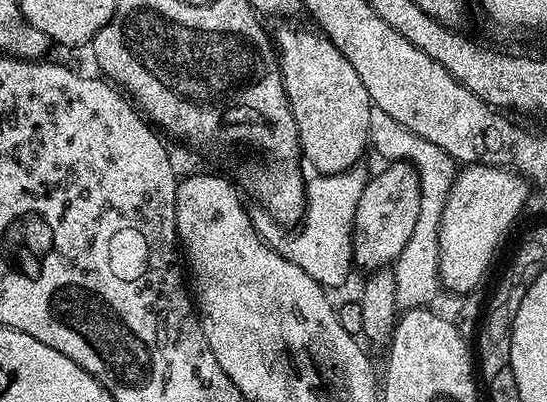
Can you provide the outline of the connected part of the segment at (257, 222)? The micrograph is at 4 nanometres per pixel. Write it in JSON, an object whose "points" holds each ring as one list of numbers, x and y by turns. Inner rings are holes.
{"points":[[358,163,350,169,342,171,339,174,331,175,315,175,306,182,306,209,303,214,303,220,294,229,288,229,280,225,280,223,272,218,270,214,263,208,257,207,251,211,251,221,253,229,257,229,257,233,269,246,277,253,281,253,289,261,293,261,293,265,297,265,301,269,305,269,305,273,309,273,309,277,313,277,313,281,317,281,324,289,332,289,331,287,339,287,353,272,353,237,355,236,355,219,356,209,361,193,369,178,369,170,367,171,363,163]]}

